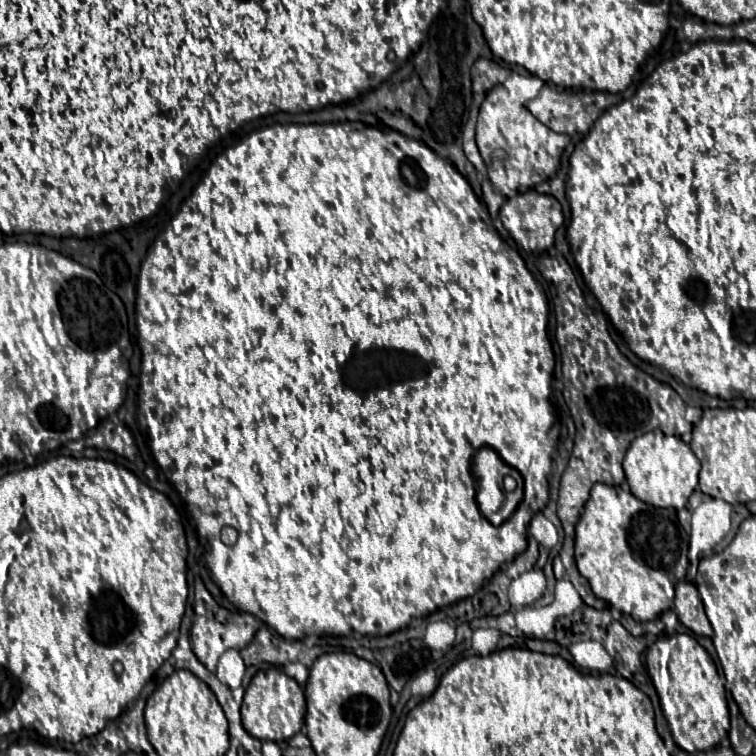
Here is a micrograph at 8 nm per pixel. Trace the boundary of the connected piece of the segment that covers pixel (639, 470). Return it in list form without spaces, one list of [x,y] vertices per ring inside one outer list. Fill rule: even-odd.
[[[660,429],[644,433],[642,437],[636,437],[628,447],[622,465],[624,465],[630,491],[648,505],[682,509],[688,503],[690,493],[698,485],[700,461],[696,459],[692,449],[680,437],[676,435],[666,437]]]

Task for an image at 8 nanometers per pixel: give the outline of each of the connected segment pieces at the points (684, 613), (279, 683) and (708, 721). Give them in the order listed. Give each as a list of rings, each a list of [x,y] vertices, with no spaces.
[[[680,581],[676,585],[676,599],[674,599],[674,607],[676,607],[676,615],[682,621],[682,625],[686,625],[690,631],[694,631],[696,635],[712,635],[712,625],[704,613],[704,605],[700,599],[698,589],[688,583],[688,581]]]
[[[280,669],[258,671],[248,685],[242,701],[242,725],[244,729],[260,741],[288,741],[292,735],[302,731],[306,715],[306,697],[302,687]]]
[[[688,634],[664,635],[648,649],[646,667],[658,691],[674,743],[688,753],[718,745],[730,729],[730,717],[724,683],[706,649]]]

